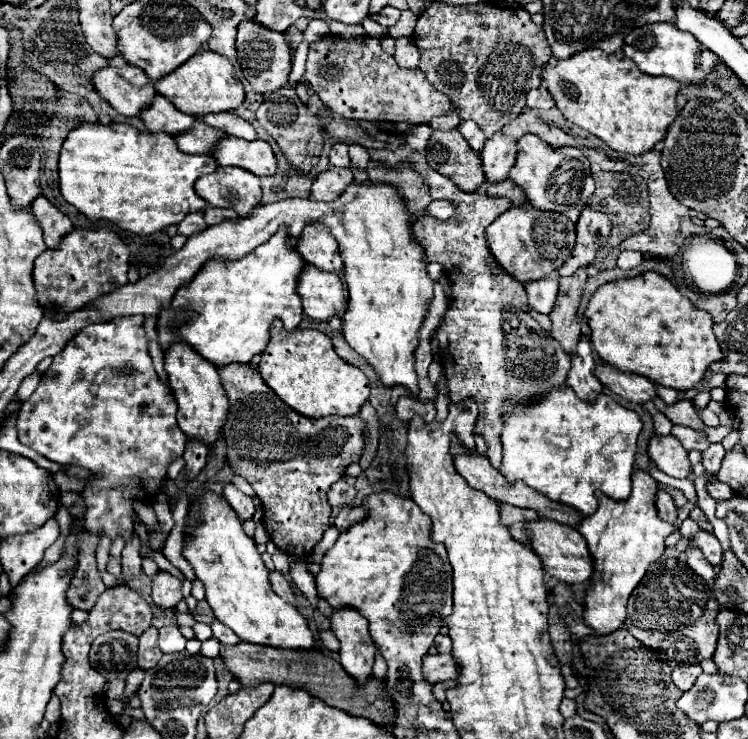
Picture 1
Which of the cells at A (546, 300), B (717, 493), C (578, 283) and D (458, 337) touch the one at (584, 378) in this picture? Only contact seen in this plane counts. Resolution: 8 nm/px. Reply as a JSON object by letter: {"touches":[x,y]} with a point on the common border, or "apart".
{"A":"apart","B":"apart","C":{"touches":[576,347]},"D":{"touches":[568,371]}}

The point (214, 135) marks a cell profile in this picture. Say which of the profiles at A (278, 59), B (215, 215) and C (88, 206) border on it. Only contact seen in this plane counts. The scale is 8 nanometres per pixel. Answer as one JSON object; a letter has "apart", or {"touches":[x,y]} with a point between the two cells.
{"A":"apart","B":"apart","C":{"touches":[185,152]}}

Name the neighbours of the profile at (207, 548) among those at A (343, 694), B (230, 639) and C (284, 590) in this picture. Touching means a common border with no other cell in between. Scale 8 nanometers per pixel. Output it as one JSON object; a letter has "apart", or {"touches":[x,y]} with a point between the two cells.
{"A":{"touches":[276,647]},"B":{"touches":[229,629]},"C":{"touches":[276,593]}}

